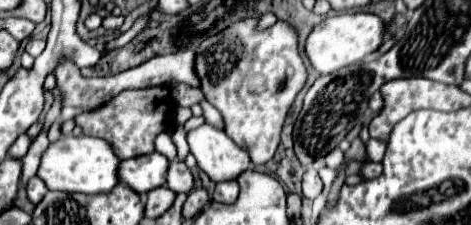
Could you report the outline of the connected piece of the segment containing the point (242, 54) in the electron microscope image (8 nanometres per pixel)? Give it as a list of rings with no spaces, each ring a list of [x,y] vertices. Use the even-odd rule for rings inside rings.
[[[245,18],[245,20],[225,28],[219,36],[213,36],[213,38],[207,38],[205,42],[201,42],[201,46],[197,50],[195,70],[201,80],[201,90],[205,92],[207,100],[221,112],[221,116],[225,120],[227,136],[237,146],[243,146],[249,152],[251,162],[255,166],[263,166],[265,162],[269,162],[275,156],[285,116],[287,116],[295,96],[299,94],[299,90],[305,84],[307,70],[297,52],[297,34],[289,24],[275,22],[271,28],[257,32],[255,30],[257,22],[259,22],[259,18]]]

